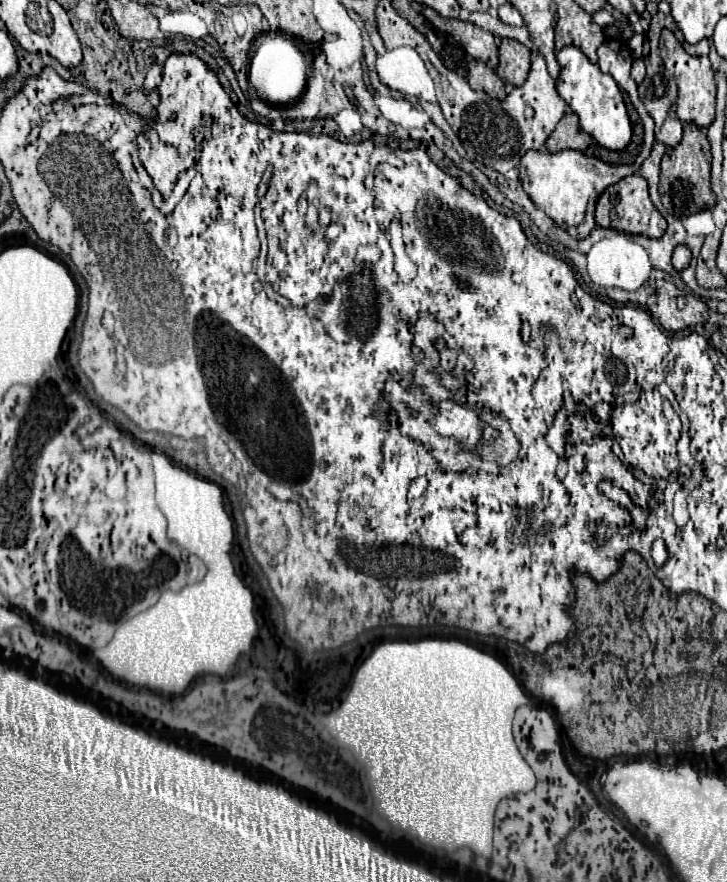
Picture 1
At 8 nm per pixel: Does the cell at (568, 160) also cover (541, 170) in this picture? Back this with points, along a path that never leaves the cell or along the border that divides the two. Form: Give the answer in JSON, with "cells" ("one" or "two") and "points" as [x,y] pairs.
{"cells":"one","points":[[568,161]]}

